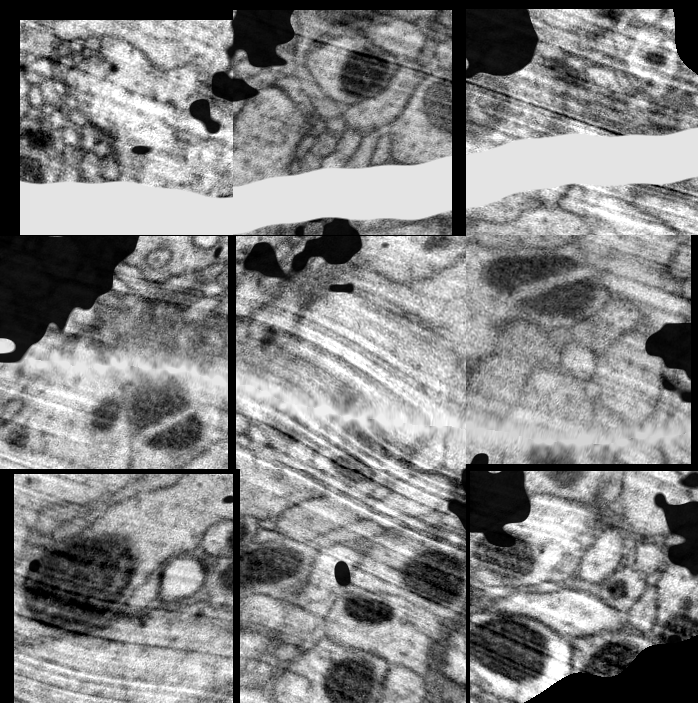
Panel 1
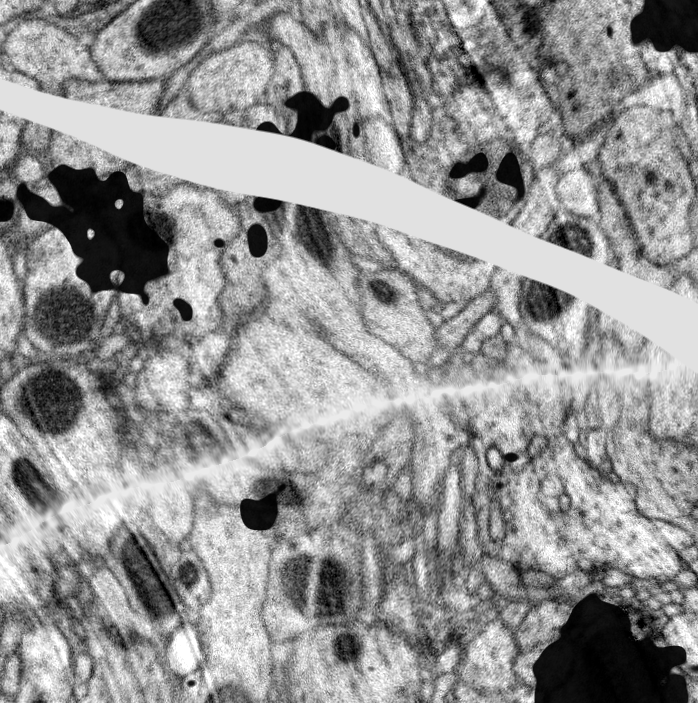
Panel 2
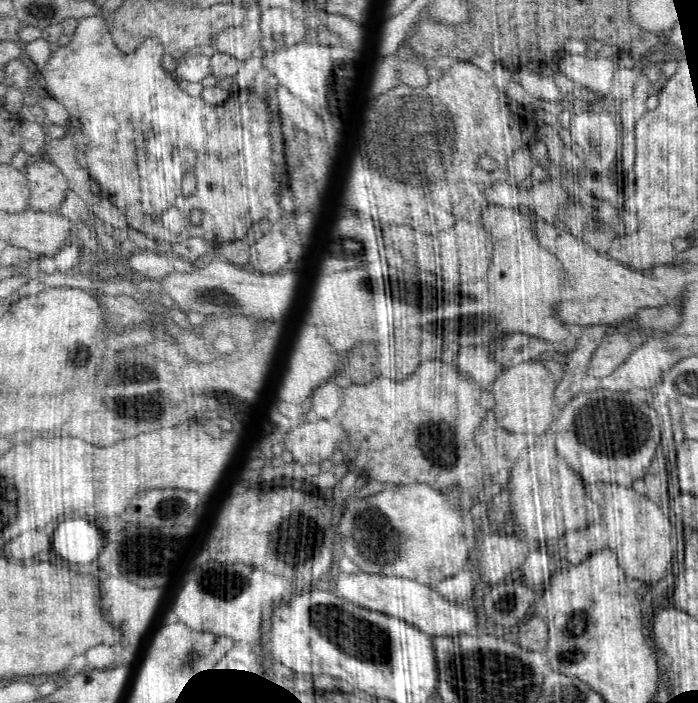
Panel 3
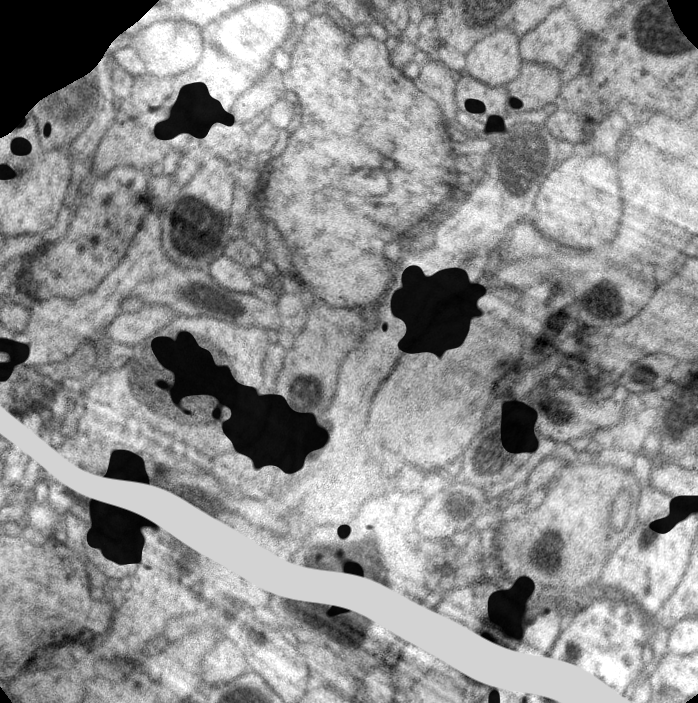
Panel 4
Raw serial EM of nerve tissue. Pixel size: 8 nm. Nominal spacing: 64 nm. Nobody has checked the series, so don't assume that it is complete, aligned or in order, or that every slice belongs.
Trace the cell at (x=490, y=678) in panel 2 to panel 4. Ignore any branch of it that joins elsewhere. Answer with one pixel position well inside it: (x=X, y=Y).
(x=536, y=86)

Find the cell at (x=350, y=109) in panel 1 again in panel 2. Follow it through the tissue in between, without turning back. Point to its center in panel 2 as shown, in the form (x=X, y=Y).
(x=507, y=279)

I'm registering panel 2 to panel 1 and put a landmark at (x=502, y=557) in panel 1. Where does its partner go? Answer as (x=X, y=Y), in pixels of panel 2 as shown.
(x=60, y=316)

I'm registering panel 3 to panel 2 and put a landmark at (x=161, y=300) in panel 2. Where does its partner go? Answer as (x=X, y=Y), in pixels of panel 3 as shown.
(x=376, y=443)

